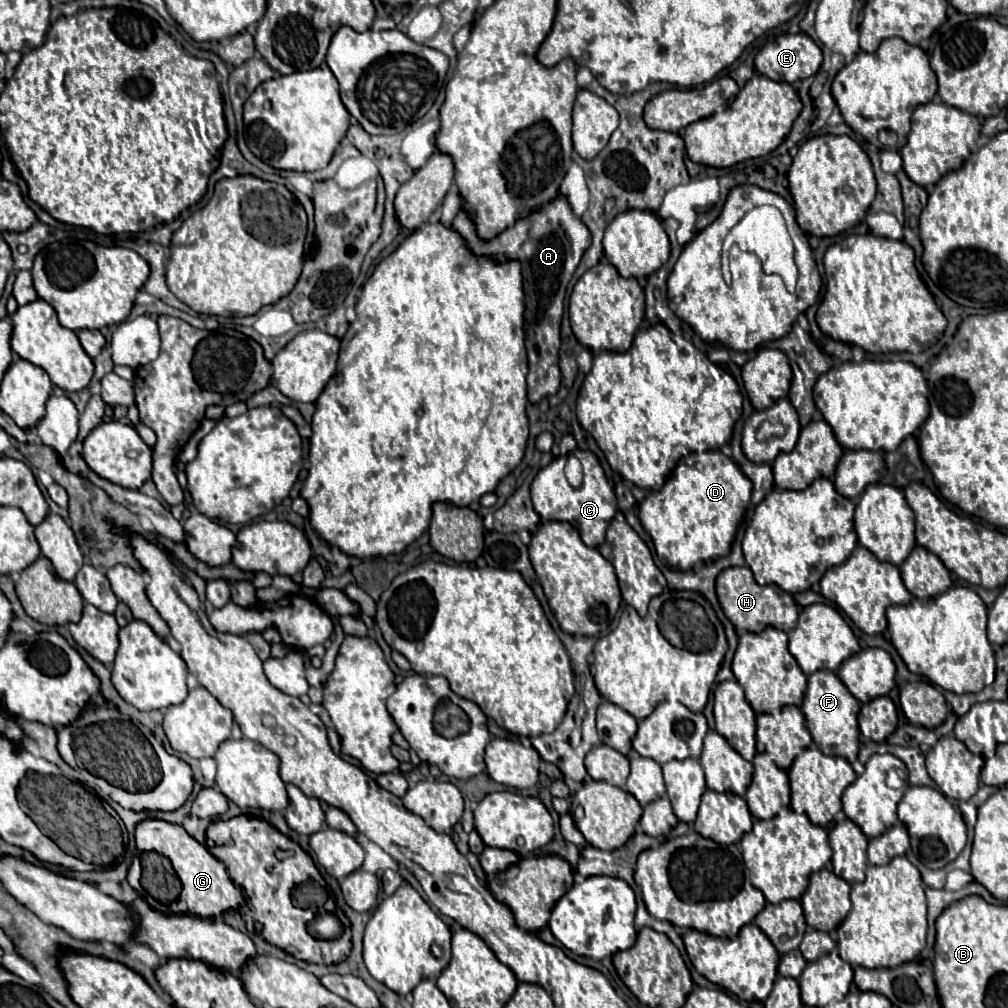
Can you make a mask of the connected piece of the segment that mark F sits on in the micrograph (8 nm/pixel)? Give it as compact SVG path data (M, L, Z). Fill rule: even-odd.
M817 671L809 675L807 679L807 691L805 691L805 703L801 705L801 711L807 719L809 733L813 737L813 743L817 749L825 755L837 755L847 759L849 763L857 761L859 753L859 725L857 725L857 715L859 715L861 705L853 695L847 691L847 687L837 679L835 671Z

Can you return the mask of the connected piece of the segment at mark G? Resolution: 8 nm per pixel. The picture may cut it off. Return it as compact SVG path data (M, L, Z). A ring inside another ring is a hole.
M143 819L141 823L135 825L135 845L137 845L137 851L139 851L139 853L143 853L143 851L163 853L163 855L171 861L171 865L173 865L173 869L175 869L179 881L181 881L181 895L179 895L179 899L173 901L173 903L169 903L169 905L159 905L159 907L155 907L155 909L161 909L161 911L165 911L165 913L177 913L177 915L181 915L181 913L193 913L193 915L199 915L199 917L221 917L221 913L223 913L225 909L237 909L237 907L241 907L241 903L243 903L243 893L241 893L241 889L231 881L231 877L229 877L225 865L223 865L219 859L215 859L215 857L207 851L205 845L197 843L191 835L187 835L181 825L173 825L173 823L161 821L161 819Z

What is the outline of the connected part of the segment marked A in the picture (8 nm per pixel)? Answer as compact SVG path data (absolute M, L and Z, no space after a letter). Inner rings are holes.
M561 195L557 199L553 199L553 203L549 203L549 207L543 207L541 211L535 211L529 215L529 219L519 219L515 223L515 227L509 227L507 231L503 231L499 237L495 237L493 241L481 241L477 237L477 231L473 227L473 221L467 217L465 211L459 211L455 221L453 221L453 229L461 235L461 239L465 241L465 245L469 247L469 251L473 255L481 255L481 257L491 257L497 263L507 263L507 261L519 261L521 263L521 271L523 271L523 289L525 289L525 313L523 313L523 329L525 329L525 347L527 347L527 361L529 361L529 373L527 373L527 399L531 403L539 403L543 397L555 395L559 385L561 385L561 371L559 371L559 325L565 310L565 289L567 283L575 271L575 267L581 261L581 255L585 253L585 249L589 247L589 229L581 223L581 219L577 219L577 215L573 215L573 211L569 211L569 207L565 207L565 199L561 199Z

